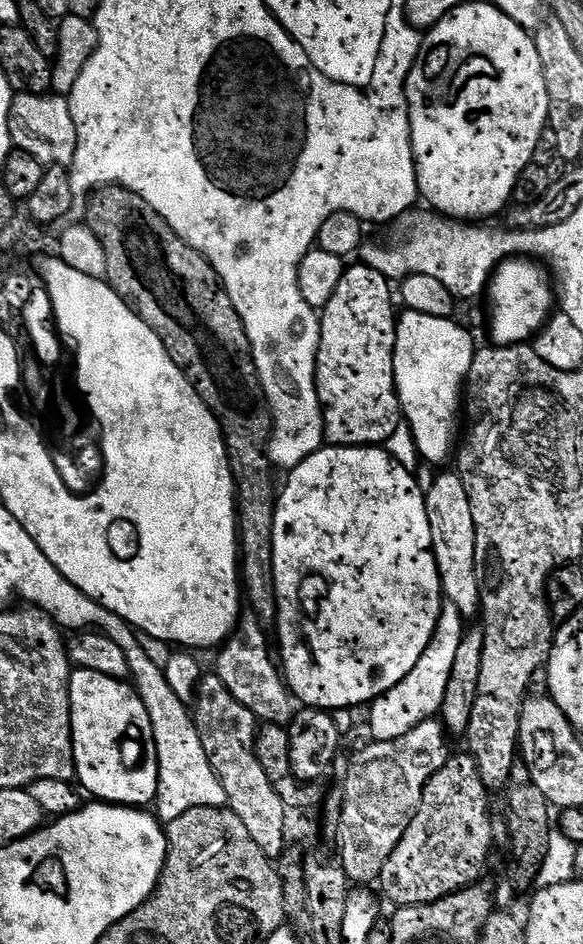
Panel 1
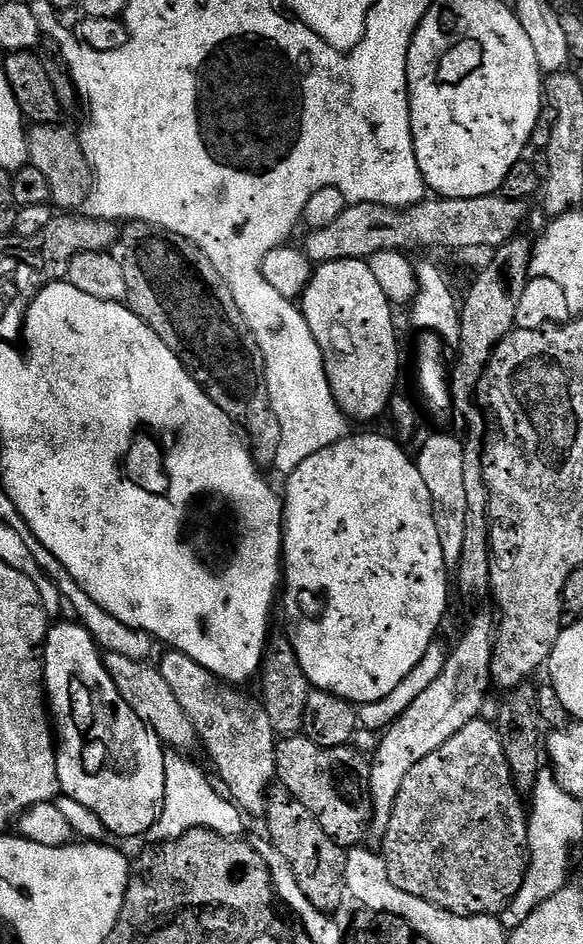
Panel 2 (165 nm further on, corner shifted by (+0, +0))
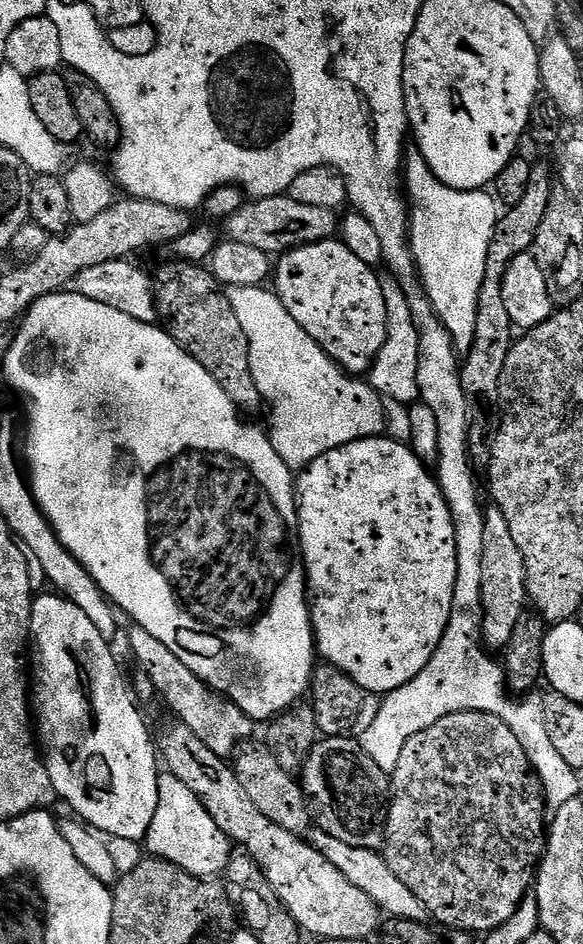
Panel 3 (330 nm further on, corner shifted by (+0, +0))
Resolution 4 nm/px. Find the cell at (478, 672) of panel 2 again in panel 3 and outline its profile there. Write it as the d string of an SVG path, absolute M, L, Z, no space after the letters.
M485 507L480 612L482 613L482 640L489 649L507 648L514 626L517 625L518 618L521 617L528 603L526 566L522 562L522 550L518 550L518 545L514 543L514 534L510 534L510 522L506 522L506 514L502 514L500 508Z

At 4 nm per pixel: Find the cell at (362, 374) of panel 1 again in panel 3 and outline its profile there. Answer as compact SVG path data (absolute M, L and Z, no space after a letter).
M339 238L285 252L274 268L274 291L282 306L290 310L290 318L294 318L294 322L298 322L298 326L318 342L321 350L349 374L367 373L386 342L388 296L381 277L372 272L375 272L373 265L362 262L362 258L358 258L358 254L354 254L354 250L347 248Z

